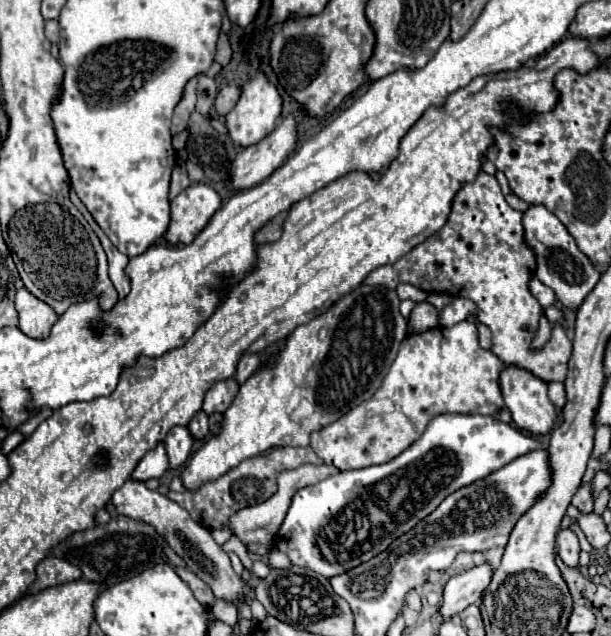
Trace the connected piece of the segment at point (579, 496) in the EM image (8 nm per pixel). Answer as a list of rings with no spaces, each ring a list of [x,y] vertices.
[[[592,482],[588,484],[580,484],[578,492],[572,498],[572,506],[576,506],[580,512],[588,514],[594,508],[594,496],[592,496]]]

